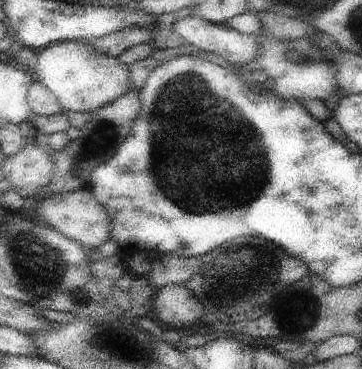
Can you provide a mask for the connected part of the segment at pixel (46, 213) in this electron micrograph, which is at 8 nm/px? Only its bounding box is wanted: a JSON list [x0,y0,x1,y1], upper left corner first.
[35,189,111,252]

